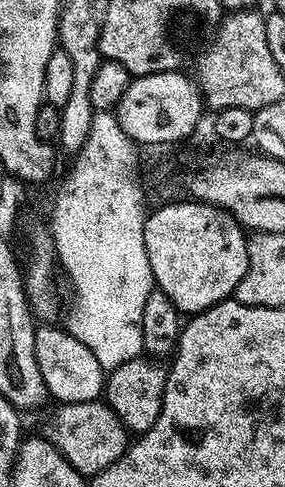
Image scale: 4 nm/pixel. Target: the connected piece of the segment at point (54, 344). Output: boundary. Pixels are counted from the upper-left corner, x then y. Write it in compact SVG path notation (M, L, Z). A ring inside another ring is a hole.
M39 325L35 328L35 352L37 353L37 369L41 369L41 377L45 377L48 396L52 400L59 399L60 404L75 402L93 402L98 400L105 391L105 372L102 365L89 353L89 349L77 337L71 335L70 330L55 325Z

